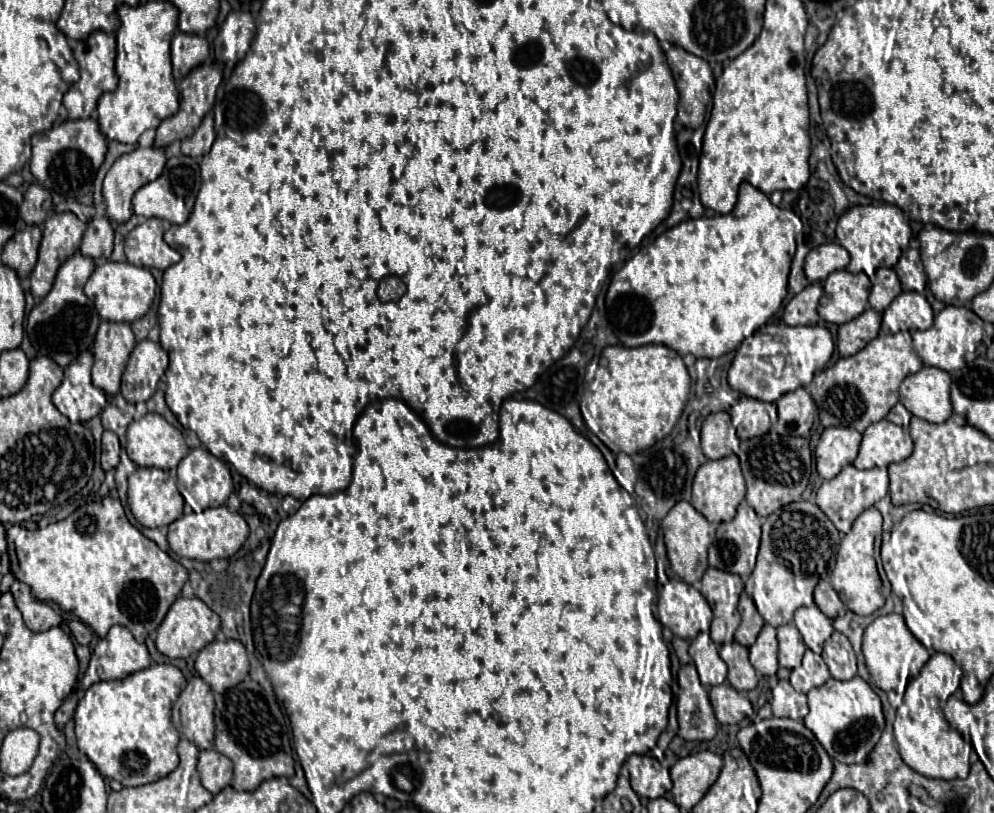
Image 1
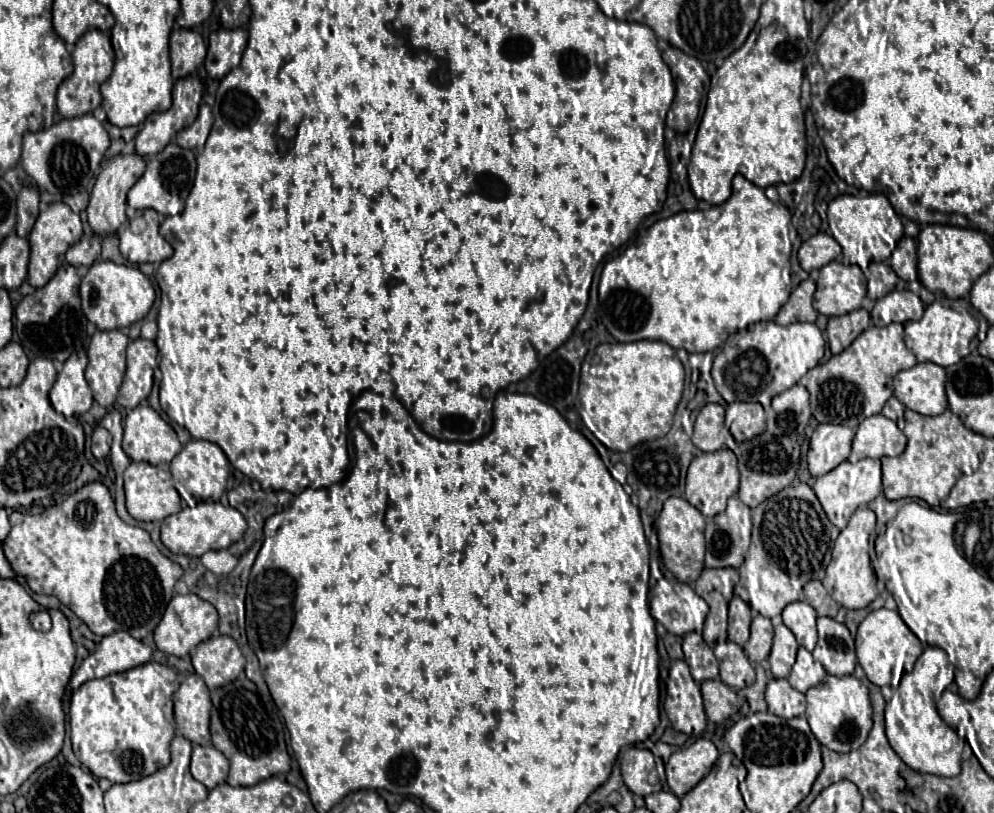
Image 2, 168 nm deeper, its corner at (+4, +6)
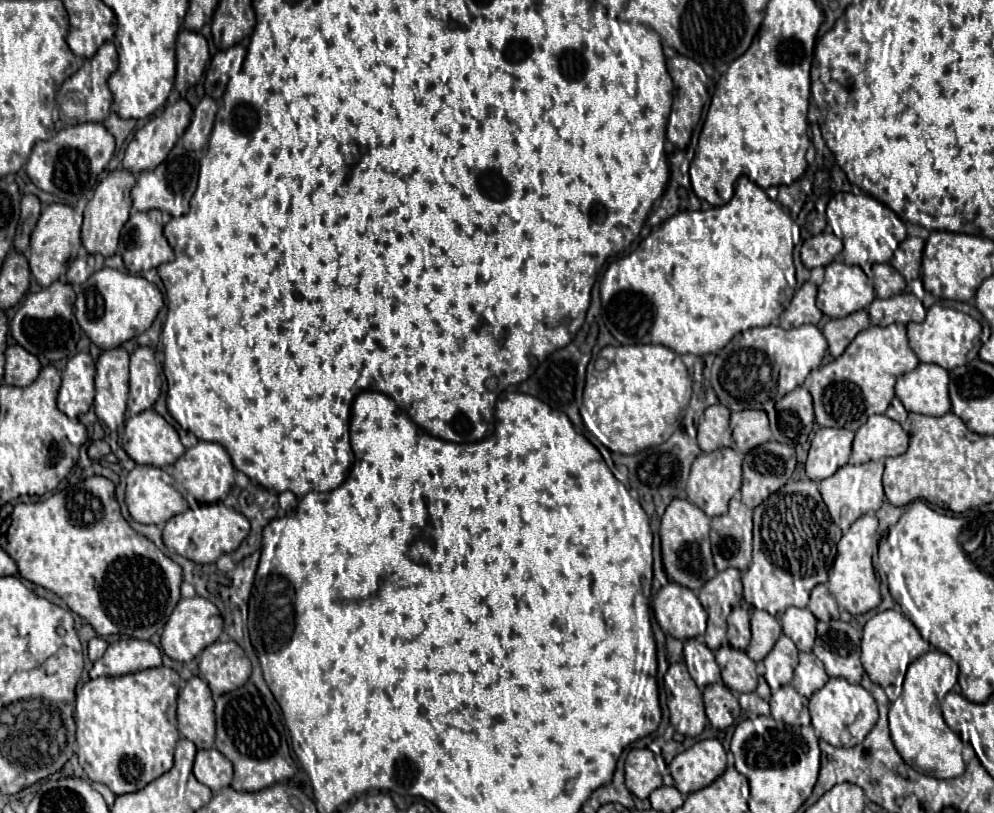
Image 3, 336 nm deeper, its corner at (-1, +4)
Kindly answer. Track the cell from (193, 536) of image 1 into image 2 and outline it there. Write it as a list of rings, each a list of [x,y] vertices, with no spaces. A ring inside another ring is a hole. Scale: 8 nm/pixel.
[[[201,502],[195,508],[183,508],[181,512],[167,516],[161,526],[161,542],[175,554],[203,556],[209,550],[229,548],[233,542],[243,538],[245,530],[247,522],[235,508],[225,508],[221,502]]]

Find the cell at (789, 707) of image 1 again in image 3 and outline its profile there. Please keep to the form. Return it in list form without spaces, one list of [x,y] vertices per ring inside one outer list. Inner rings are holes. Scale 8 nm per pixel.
[[[782,686],[778,692],[772,694],[770,700],[772,718],[792,724],[792,726],[808,726],[808,698],[800,696],[792,686]]]

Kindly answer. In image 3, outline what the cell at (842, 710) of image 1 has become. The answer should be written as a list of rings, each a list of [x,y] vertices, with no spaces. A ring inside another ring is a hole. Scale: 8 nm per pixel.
[[[830,678],[826,686],[812,694],[808,708],[816,734],[828,744],[840,748],[852,748],[860,744],[878,720],[878,708],[872,694],[864,690],[860,684],[850,684],[844,678]]]

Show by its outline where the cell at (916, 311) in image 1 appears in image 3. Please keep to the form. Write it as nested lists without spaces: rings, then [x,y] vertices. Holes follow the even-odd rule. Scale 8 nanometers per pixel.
[[[902,292],[888,300],[874,298],[874,302],[868,308],[868,314],[872,324],[878,326],[888,326],[893,323],[906,325],[908,322],[922,322],[926,316],[926,308],[914,294]]]

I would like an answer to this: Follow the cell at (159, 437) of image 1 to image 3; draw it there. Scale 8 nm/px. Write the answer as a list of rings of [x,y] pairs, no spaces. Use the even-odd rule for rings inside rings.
[[[144,410],[126,420],[122,448],[136,464],[158,468],[174,464],[184,454],[178,432],[152,410]]]

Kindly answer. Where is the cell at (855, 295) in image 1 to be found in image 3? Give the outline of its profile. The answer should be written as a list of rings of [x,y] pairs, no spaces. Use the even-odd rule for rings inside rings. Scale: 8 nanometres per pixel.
[[[832,262],[826,266],[824,282],[818,286],[816,306],[830,318],[846,318],[852,312],[864,310],[874,300],[874,286],[860,266],[846,266],[844,262]]]

